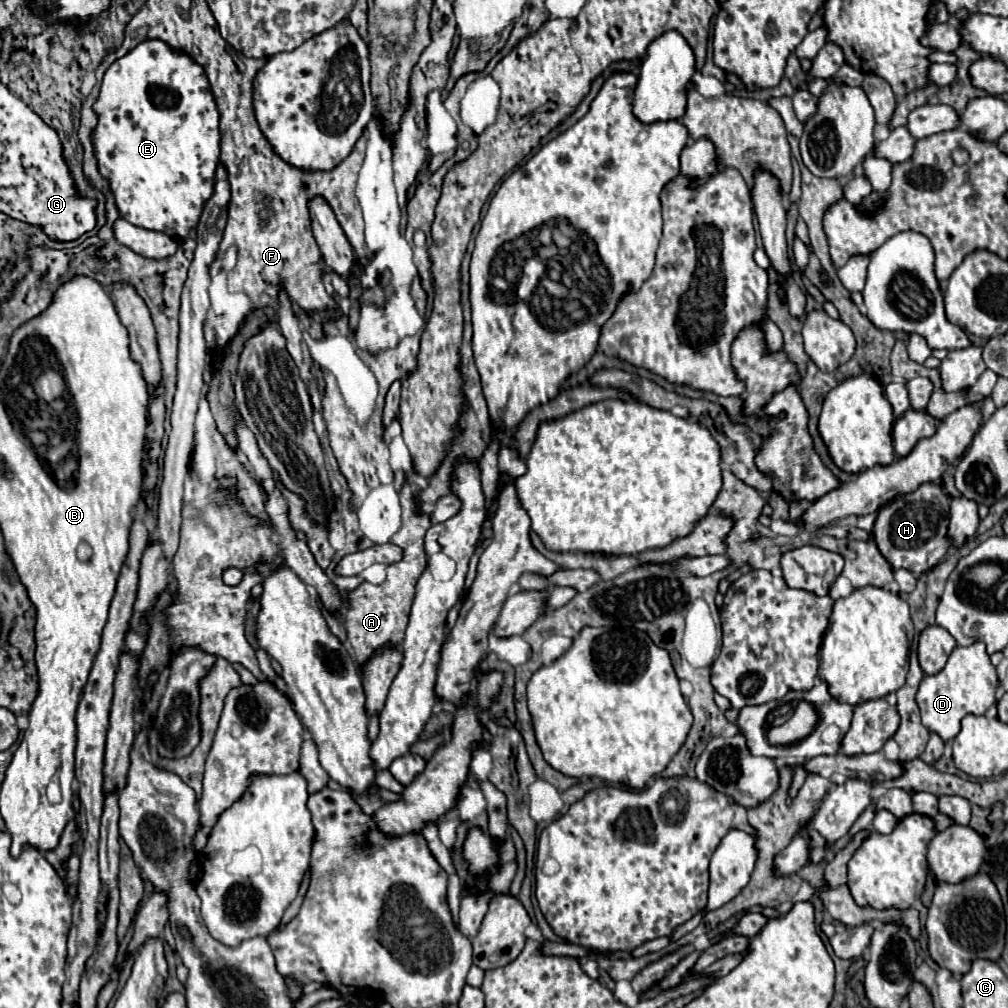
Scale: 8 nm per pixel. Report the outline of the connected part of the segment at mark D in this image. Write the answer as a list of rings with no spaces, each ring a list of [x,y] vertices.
[[[975,641],[967,647],[955,647],[943,671],[935,675],[925,675],[919,685],[917,705],[921,709],[923,725],[929,731],[939,733],[945,741],[953,739],[961,731],[961,719],[965,715],[985,715],[985,711],[995,703],[997,683],[997,671],[989,661],[983,643]]]

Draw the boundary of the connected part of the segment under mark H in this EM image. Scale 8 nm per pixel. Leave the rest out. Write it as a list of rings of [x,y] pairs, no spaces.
[[[923,483],[917,491],[899,495],[879,509],[873,539],[893,569],[903,567],[919,577],[943,561],[947,549],[951,547],[951,537],[947,533],[949,501],[951,497],[939,485]]]

